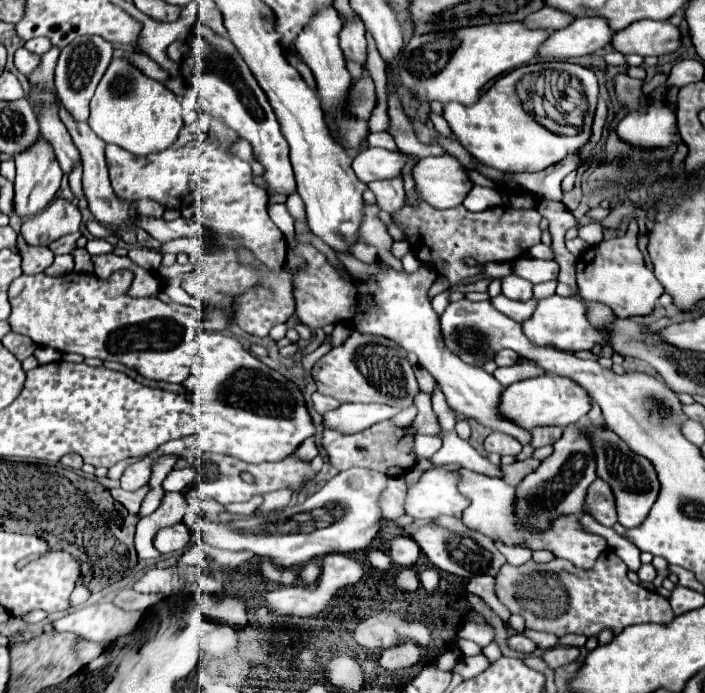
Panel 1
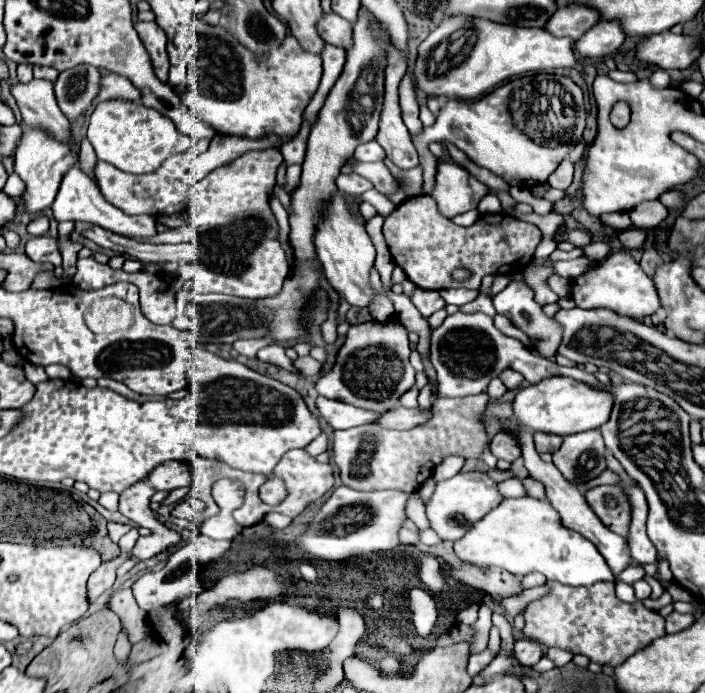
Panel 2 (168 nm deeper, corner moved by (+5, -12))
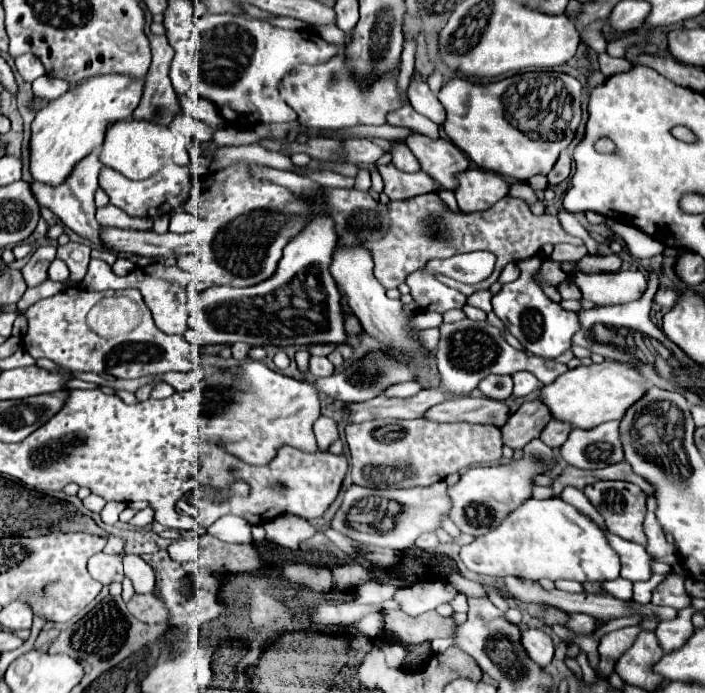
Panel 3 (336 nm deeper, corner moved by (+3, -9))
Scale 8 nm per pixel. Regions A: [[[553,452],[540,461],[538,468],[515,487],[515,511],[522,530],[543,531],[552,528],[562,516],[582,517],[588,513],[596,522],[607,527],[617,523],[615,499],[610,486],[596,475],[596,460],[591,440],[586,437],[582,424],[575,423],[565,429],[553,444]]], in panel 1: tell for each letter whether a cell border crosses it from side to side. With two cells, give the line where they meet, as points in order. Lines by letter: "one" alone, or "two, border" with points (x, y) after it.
A: two, border (596, 476), (586, 489), (584, 496), (585, 512)

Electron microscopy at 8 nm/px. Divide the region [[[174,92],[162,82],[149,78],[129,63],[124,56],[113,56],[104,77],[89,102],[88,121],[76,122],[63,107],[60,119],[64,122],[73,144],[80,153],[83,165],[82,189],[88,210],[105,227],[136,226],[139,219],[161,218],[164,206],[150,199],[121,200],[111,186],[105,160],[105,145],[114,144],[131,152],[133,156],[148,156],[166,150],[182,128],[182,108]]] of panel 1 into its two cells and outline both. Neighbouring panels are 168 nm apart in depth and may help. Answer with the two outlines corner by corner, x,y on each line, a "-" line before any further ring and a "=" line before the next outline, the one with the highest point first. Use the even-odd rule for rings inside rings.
113,56
104,77
89,102
90,129
104,143
120,146
133,156
148,156
166,150
182,128
182,108
174,92
149,78
124,56
=
63,107
60,109
60,119
64,122
69,136
72,137
73,144
76,145
80,153
81,164
83,165
82,189
83,196
87,201
88,210
94,215
94,219
105,227
136,226
139,219
161,218
165,211
164,206
150,199
140,199
135,201
121,200
116,196
111,186
108,167
105,160
105,145
103,140
96,136
90,129
87,121
76,122

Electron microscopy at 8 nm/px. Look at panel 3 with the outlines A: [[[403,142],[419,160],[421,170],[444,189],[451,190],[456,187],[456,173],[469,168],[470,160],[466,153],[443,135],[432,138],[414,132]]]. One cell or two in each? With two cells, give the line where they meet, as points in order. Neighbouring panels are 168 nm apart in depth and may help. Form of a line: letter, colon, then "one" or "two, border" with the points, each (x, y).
A: one

